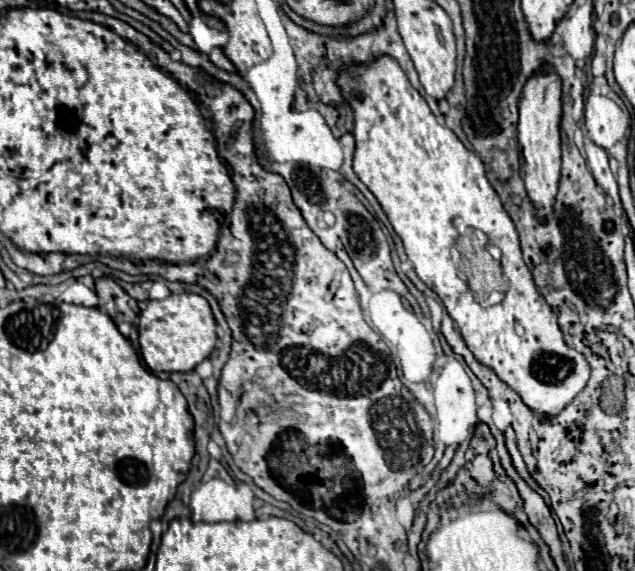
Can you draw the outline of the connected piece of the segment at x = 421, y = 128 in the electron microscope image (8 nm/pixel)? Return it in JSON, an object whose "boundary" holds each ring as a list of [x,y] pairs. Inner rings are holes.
{"boundary":[[[378,55],[370,63],[350,63],[340,67],[336,85],[342,93],[342,99],[350,105],[354,113],[354,139],[356,139],[356,151],[352,159],[354,173],[374,193],[384,213],[388,215],[394,231],[398,233],[398,237],[402,237],[406,255],[414,263],[416,275],[434,293],[438,293],[446,311],[454,319],[470,351],[480,363],[492,367],[496,375],[508,387],[512,387],[530,409],[536,409],[544,417],[558,415],[586,387],[590,377],[590,365],[586,363],[584,355],[580,355],[578,351],[570,349],[564,343],[564,335],[556,321],[558,317],[552,311],[552,307],[546,305],[546,301],[542,299],[532,281],[532,273],[526,267],[520,253],[516,227],[508,213],[504,211],[498,193],[488,183],[484,163],[480,161],[480,157],[474,151],[466,149],[448,127],[436,121],[424,97],[410,85],[408,77],[404,75],[396,59],[392,59],[390,55]],[[466,227],[482,229],[490,237],[490,243],[498,245],[498,249],[504,255],[502,269],[510,281],[510,287],[506,291],[506,299],[500,305],[480,307],[472,299],[466,281],[458,277],[450,261],[450,249],[456,237]]]}

